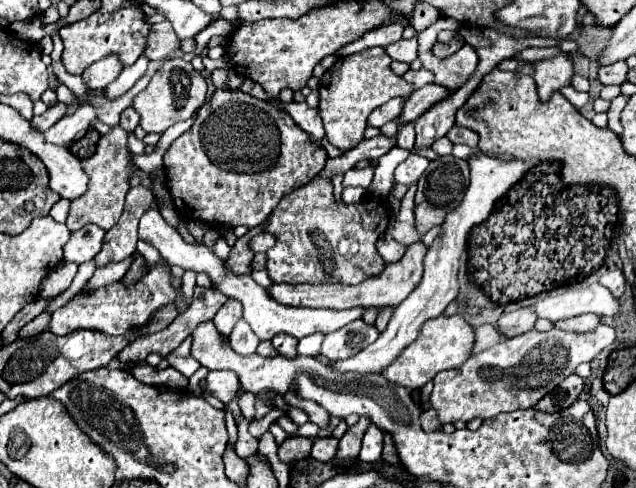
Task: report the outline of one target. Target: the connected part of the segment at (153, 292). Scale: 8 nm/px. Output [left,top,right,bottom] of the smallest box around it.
[50,266,176,336]

